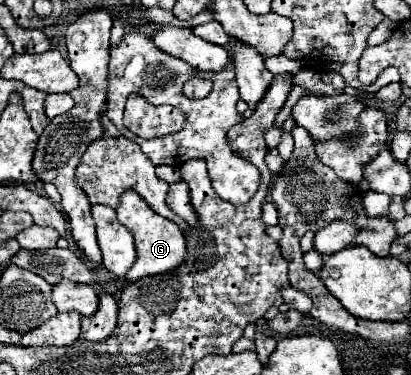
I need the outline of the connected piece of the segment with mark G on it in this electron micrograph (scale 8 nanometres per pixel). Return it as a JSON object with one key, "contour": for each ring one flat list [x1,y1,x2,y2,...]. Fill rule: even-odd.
{"contour":[[125,192,125,196,121,196,121,206,117,208,117,218,133,234,135,248,137,248,137,260,129,268,129,272,125,274,125,278,129,282,137,282,143,276,157,276,157,274,175,270,175,268,179,268,179,266,185,264,185,258,187,258,187,242,185,242,183,232,169,218,163,218,157,212,153,212,145,204,145,200,141,200,137,196,137,192]]}

